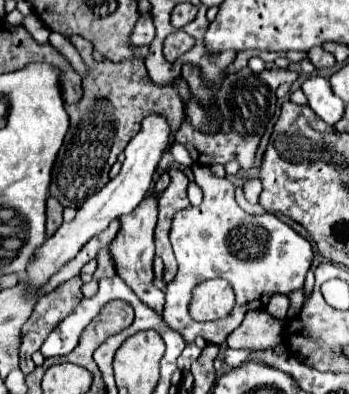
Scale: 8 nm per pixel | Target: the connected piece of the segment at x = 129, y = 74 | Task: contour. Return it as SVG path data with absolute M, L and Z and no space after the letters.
M70 36L70 42L76 46L80 56L90 68L90 74L82 82L84 96L76 104L68 104L66 112L70 116L70 130L64 138L64 144L58 152L54 170L50 196L64 202L66 186L78 188L102 188L108 182L108 172L116 162L118 154L126 148L130 138L138 134L142 128L142 118L146 114L162 114L170 122L170 142L174 142L174 134L184 120L182 100L178 98L172 86L156 86L142 60L126 60L126 62L94 62L92 60L92 44L82 36Z

